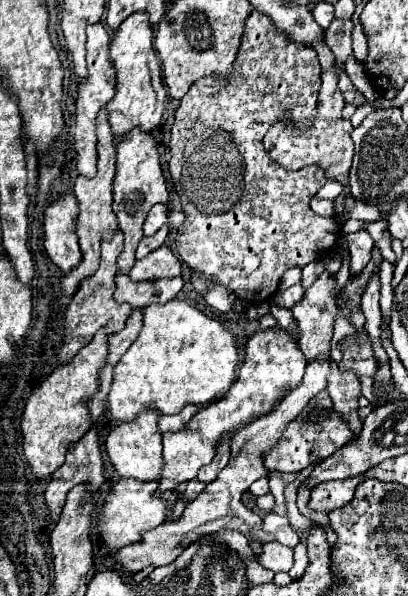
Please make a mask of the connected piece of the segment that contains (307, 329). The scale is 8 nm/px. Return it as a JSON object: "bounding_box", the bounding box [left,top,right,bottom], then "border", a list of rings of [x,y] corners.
{"bounding_box":[292,278,338,362],"border":[[[318,278],[304,294],[302,302],[292,308],[292,314],[300,328],[298,346],[308,362],[330,358],[330,340],[332,340],[332,326],[334,316],[338,314],[332,290],[336,278]]]}

